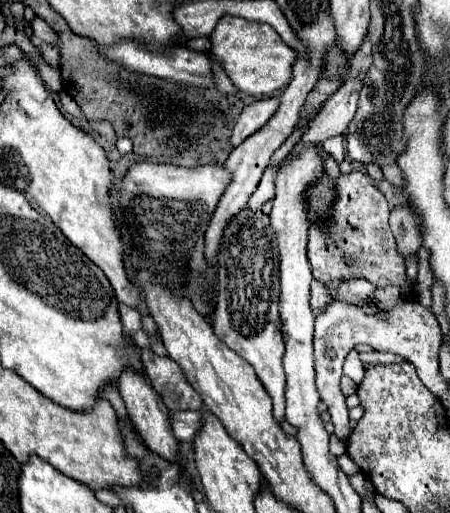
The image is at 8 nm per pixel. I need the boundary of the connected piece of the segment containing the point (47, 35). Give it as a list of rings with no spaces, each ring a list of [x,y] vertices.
[[[35,17],[35,21],[31,23],[31,29],[45,43],[51,43],[51,45],[57,45],[59,43],[59,35],[43,19],[39,19],[39,17]]]

